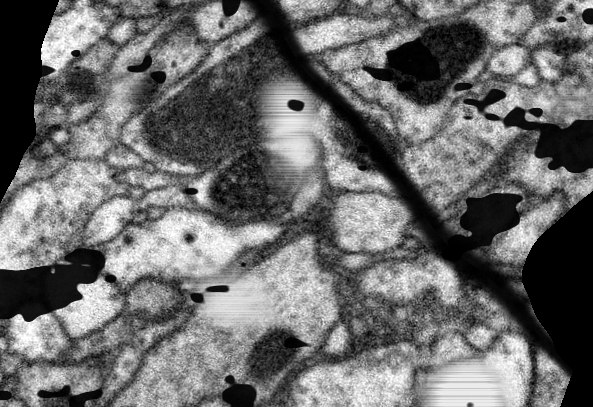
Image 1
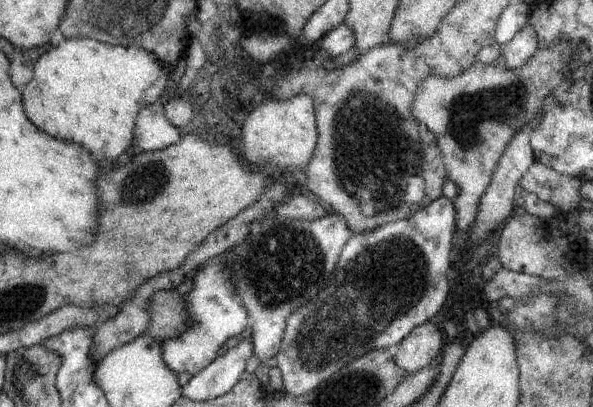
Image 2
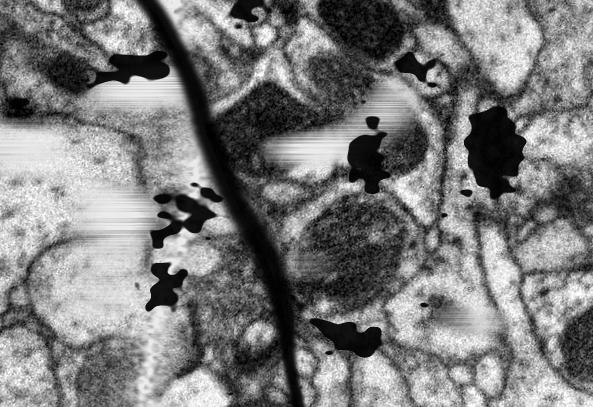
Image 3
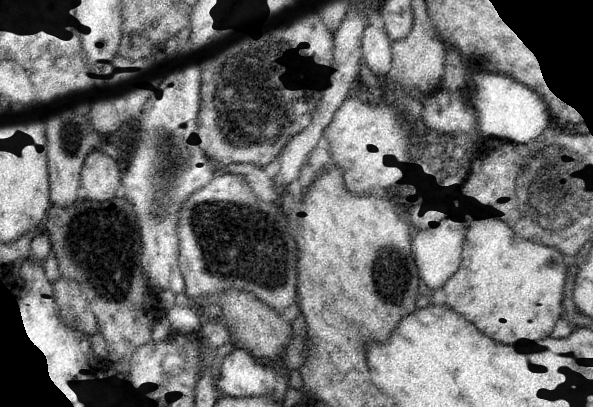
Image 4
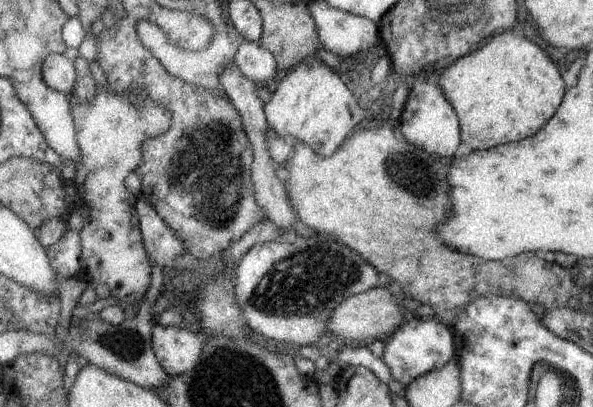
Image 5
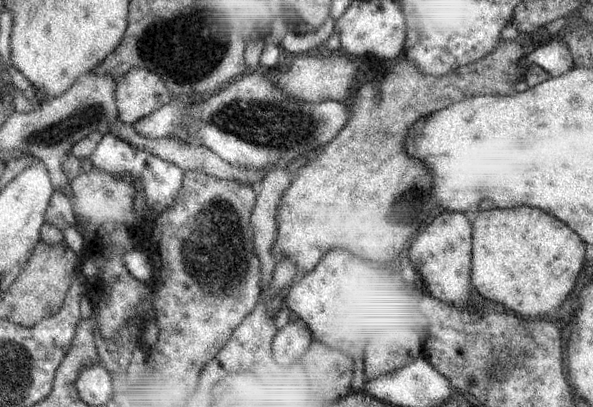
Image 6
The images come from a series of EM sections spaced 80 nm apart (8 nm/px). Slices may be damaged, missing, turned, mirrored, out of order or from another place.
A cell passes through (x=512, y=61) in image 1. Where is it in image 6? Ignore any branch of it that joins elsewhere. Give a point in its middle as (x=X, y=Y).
(x=94, y=385)

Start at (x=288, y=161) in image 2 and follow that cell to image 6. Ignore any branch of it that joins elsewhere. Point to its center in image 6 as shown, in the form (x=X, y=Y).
(x=333, y=299)

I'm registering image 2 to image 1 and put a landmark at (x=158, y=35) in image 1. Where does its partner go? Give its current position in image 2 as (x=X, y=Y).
(x=393, y=399)

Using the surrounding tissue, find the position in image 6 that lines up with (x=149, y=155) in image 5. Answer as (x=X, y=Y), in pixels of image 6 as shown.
(x=166, y=289)

